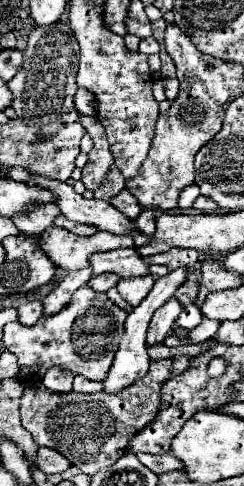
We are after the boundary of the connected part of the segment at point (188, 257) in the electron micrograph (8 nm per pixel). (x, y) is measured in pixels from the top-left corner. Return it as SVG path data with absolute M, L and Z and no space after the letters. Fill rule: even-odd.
M170 248L164 254L152 254L152 256L144 256L144 260L148 264L164 264L170 270L174 268L188 268L194 266L198 262L198 252L196 250L186 250L186 248Z

